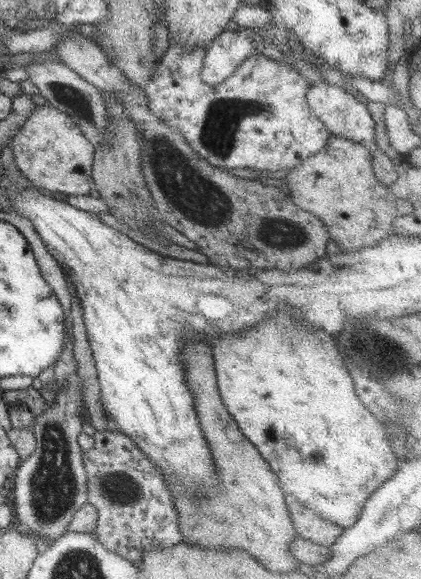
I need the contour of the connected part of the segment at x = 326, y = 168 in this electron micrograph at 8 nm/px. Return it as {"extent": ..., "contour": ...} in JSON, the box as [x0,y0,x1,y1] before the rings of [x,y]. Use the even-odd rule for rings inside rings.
{"extent":[283,134,400,252],"contour":[[[331,134],[322,150],[308,156],[298,166],[286,170],[283,177],[290,189],[289,195],[294,205],[302,211],[310,212],[324,223],[330,233],[330,240],[338,245],[341,252],[356,252],[371,245],[378,245],[395,234],[392,220],[400,215],[395,203],[397,196],[377,180],[372,170],[372,153],[365,146]]]}

